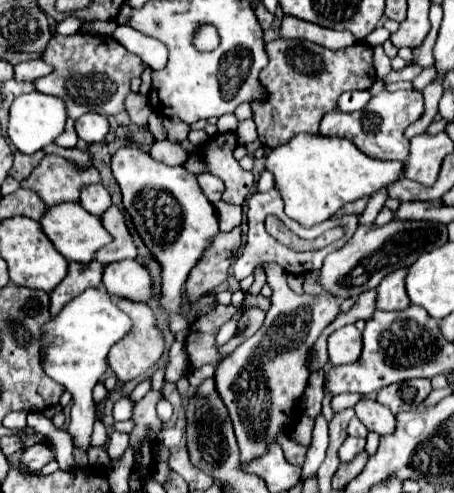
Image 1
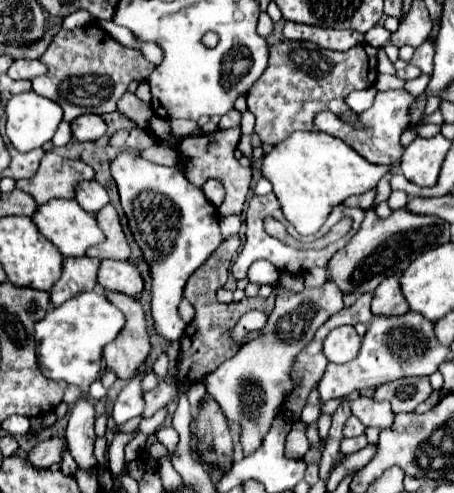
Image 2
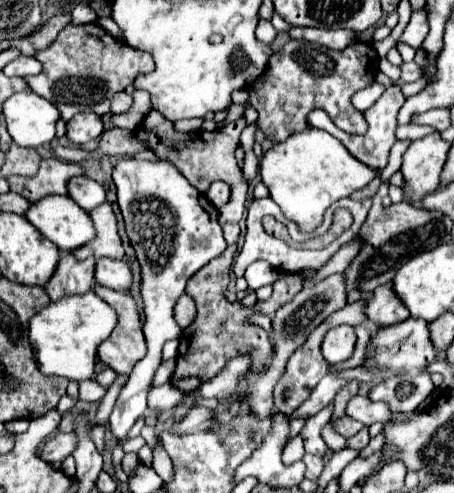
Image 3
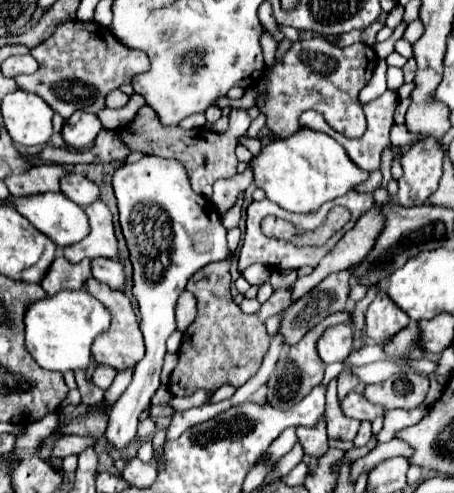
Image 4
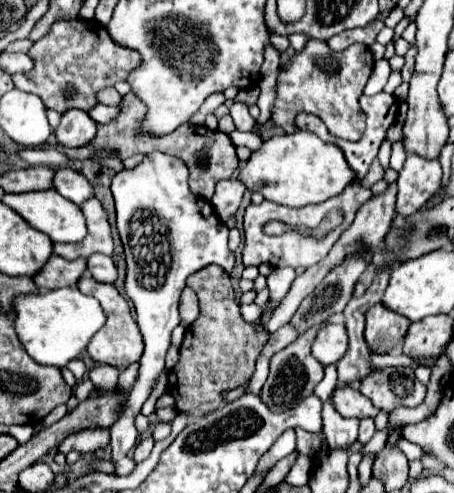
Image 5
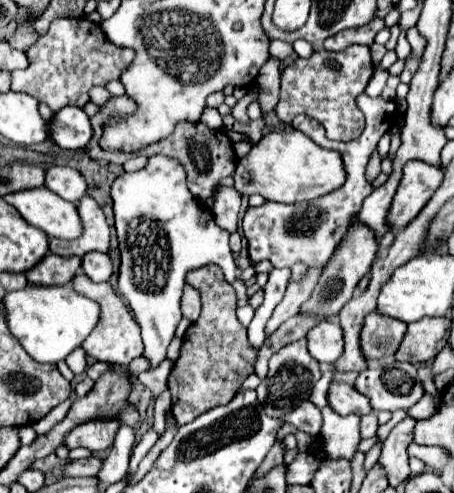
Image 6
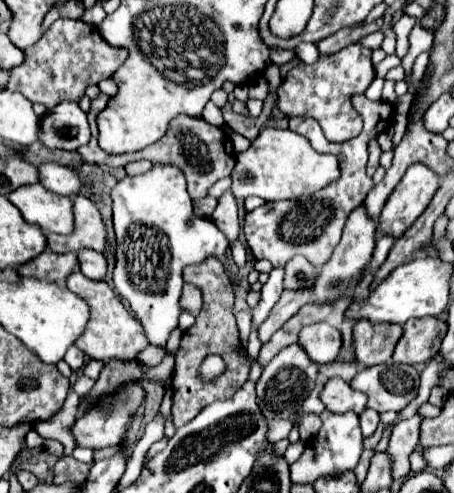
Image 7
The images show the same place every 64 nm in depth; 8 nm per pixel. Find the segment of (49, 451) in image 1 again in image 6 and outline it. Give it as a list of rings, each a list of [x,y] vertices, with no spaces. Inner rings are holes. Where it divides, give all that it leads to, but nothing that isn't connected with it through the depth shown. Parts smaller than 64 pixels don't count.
[[[90,420],[88,424],[80,424],[80,428],[74,428],[66,436],[66,446],[70,450],[80,446],[92,452],[102,452],[112,446],[120,424],[120,420]]]

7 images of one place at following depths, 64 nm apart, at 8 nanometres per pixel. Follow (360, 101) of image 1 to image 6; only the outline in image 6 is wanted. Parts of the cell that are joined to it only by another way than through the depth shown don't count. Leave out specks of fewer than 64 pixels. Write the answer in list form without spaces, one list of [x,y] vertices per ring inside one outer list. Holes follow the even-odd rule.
[[[374,70],[374,76],[372,76],[372,80],[370,80],[368,88],[366,88],[366,94],[370,98],[378,98],[380,92],[382,92],[382,88],[384,88],[384,84],[386,84],[386,78],[388,78],[388,72]]]

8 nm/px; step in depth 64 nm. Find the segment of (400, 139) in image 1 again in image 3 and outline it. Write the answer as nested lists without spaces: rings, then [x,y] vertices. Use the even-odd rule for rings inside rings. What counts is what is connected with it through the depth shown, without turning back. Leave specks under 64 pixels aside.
[[[390,86],[376,102],[374,106],[370,106],[366,112],[364,112],[364,118],[368,122],[368,132],[364,136],[352,136],[352,134],[344,134],[342,130],[338,130],[332,120],[328,118],[328,114],[324,110],[316,110],[316,112],[310,112],[308,114],[308,126],[312,128],[320,128],[320,130],[326,130],[330,132],[332,136],[336,136],[352,156],[356,156],[356,160],[360,160],[362,164],[370,166],[370,168],[376,168],[376,170],[382,170],[388,162],[388,152],[392,148],[392,144],[396,142],[394,138],[394,130],[396,130],[396,114],[400,110],[400,106],[404,104],[404,96],[400,92],[400,86]]]

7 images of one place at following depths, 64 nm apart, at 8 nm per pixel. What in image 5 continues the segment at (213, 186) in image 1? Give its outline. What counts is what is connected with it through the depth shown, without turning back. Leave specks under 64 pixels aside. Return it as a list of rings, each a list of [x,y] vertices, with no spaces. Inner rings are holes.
[[[220,180],[216,184],[216,194],[210,200],[210,204],[214,206],[214,210],[222,222],[228,222],[230,218],[236,216],[244,190],[246,190],[246,186],[238,180]]]

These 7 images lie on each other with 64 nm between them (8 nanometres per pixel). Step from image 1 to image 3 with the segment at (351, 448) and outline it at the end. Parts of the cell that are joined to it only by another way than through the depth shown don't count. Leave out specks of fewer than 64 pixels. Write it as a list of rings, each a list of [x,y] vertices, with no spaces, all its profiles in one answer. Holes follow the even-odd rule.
[[[364,426],[356,436],[352,436],[350,440],[348,440],[348,446],[350,448],[356,448],[356,450],[362,450],[362,448],[366,448],[366,444],[370,442],[370,436],[368,436],[368,426]]]

